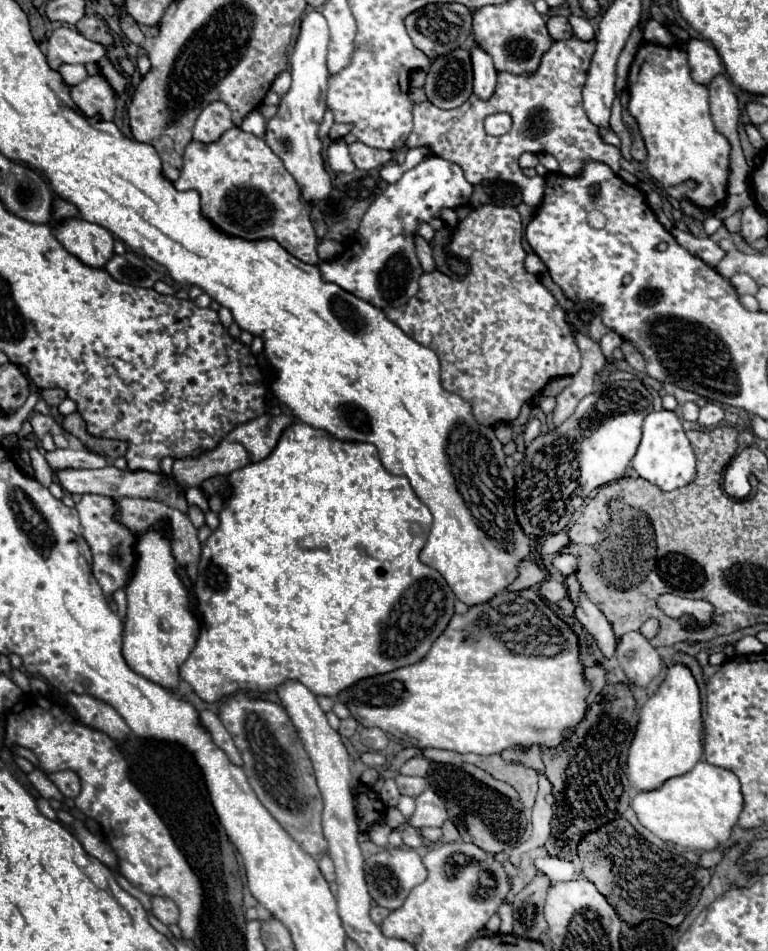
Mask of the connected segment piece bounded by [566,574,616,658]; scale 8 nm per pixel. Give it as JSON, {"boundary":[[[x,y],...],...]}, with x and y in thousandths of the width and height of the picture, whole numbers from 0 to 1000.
{"boundary":[[[742,604],[737,608],[737,614],[742,618],[742,629],[747,631],[750,635],[750,650],[753,654],[773,669],[779,681],[784,683],[784,688],[789,692],[797,692],[799,690],[799,683],[802,683],[802,669],[797,665],[797,658],[794,654],[789,652],[789,648],[758,625],[755,616],[753,616],[753,610],[747,604]]]}

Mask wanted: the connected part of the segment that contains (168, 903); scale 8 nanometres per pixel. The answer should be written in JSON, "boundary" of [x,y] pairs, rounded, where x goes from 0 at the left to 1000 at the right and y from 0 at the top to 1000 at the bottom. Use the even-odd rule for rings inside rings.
{"boundary":[[[211,942],[198,944],[198,959],[214,972],[232,970],[232,955],[221,944],[211,944]]]}

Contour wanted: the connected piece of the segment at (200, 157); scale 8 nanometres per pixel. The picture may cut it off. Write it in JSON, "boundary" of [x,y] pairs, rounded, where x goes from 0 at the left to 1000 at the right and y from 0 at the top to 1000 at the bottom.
{"boundary":[[[305,132],[297,139],[292,139],[281,149],[266,151],[266,149],[250,147],[242,154],[240,177],[237,177],[234,187],[227,191],[227,196],[229,196],[229,200],[258,200],[263,206],[266,225],[294,246],[315,248],[320,252],[354,250],[365,259],[370,259],[378,267],[391,271],[393,275],[414,278],[414,269],[411,269],[414,250],[404,236],[401,215],[393,210],[393,200],[385,193],[385,189],[380,187],[380,183],[370,177],[367,168],[349,156],[349,151],[341,145],[323,141]]]}

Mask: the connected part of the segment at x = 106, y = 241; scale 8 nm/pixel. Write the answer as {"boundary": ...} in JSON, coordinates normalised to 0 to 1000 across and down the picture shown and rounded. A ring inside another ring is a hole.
{"boundary":[[[83,229],[73,233],[70,246],[91,267],[115,280],[133,282],[148,267],[146,246],[138,240],[107,229]]]}

